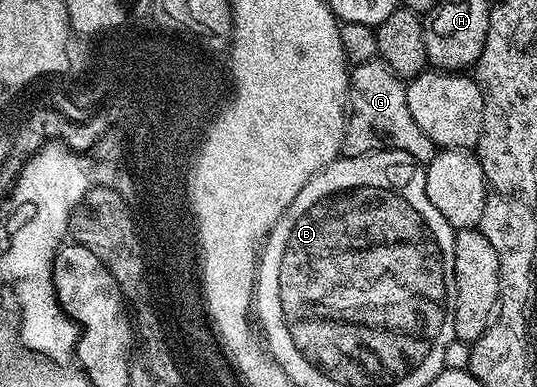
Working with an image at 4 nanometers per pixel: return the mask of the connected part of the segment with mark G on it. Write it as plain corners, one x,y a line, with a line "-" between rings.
379,58
355,64
348,77
348,106
344,124
345,156
369,155
372,151
405,151
414,161
426,165
436,156
438,148
410,117
406,105
406,83
390,70

